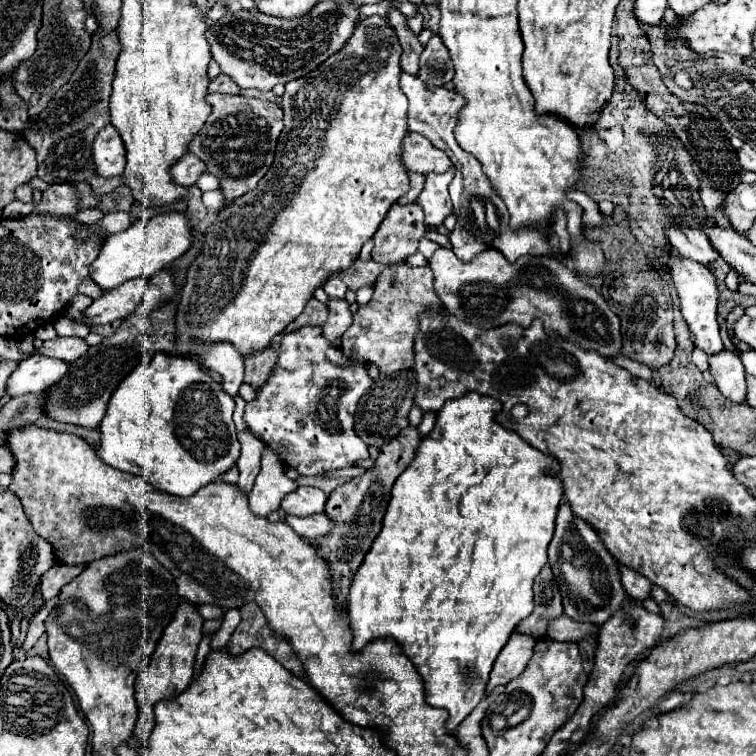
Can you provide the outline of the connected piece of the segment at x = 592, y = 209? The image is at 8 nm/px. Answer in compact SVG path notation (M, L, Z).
M571 189L567 195L569 195L571 201L577 201L583 207L583 227L585 229L589 229L589 227L603 227L603 217L601 217L601 213L597 209L597 203L591 197L587 197L585 193L581 193L577 189L575 191Z

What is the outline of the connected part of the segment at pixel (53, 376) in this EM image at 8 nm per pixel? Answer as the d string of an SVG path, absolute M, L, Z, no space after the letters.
M31 355L21 361L17 369L7 379L7 395L17 397L25 393L41 393L51 383L57 383L67 371L67 363L59 359L49 359L43 355Z

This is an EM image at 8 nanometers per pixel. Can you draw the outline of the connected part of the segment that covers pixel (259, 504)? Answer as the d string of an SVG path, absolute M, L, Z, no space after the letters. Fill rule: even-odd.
M265 445L261 457L261 473L257 475L255 485L249 493L249 509L257 517L267 517L279 509L281 499L295 489L297 483L283 473L281 457L277 453L271 453L271 449Z

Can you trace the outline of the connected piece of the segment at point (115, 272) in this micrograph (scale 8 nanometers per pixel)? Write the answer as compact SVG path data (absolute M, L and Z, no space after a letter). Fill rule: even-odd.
M161 213L157 217L151 217L149 221L135 221L129 229L111 235L103 243L99 257L89 269L89 275L103 291L111 291L135 277L149 279L151 275L167 269L177 257L181 257L181 253L187 251L191 241L193 235L183 213Z

